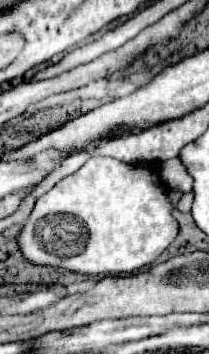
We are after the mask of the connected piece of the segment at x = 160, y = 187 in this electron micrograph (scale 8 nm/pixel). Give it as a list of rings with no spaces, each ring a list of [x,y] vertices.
[[[93,157],[79,171],[61,179],[51,191],[37,199],[17,243],[23,257],[35,265],[65,267],[85,275],[133,273],[143,265],[153,263],[177,237],[179,225],[171,211],[167,187],[161,183],[155,167],[129,165],[113,157]]]

